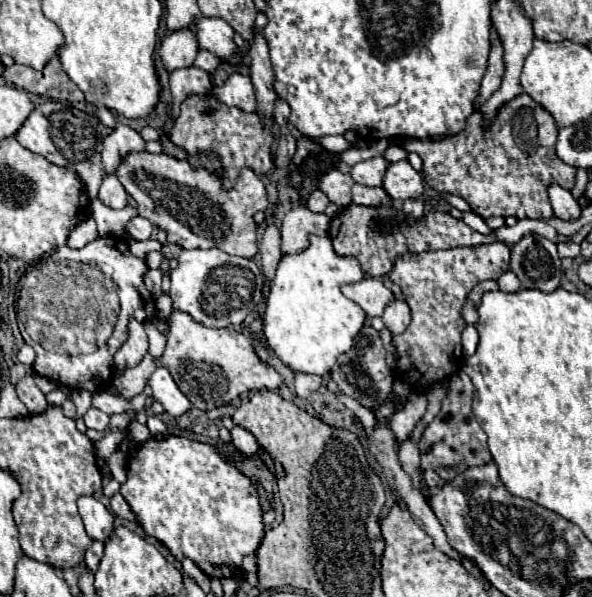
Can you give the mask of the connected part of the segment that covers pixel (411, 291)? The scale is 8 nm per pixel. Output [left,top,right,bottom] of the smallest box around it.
[388,242,510,390]

